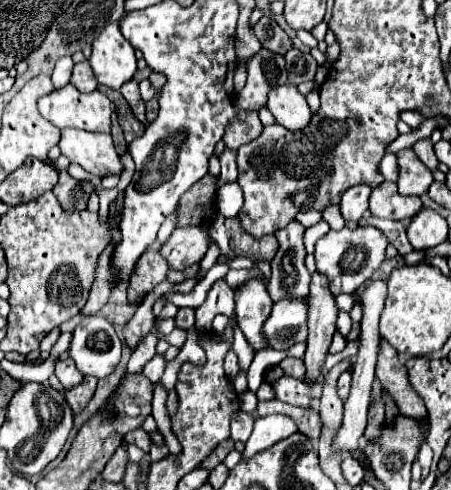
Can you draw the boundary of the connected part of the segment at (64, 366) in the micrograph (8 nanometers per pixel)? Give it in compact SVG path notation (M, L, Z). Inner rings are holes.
M64 359L56 363L56 377L60 379L64 389L72 389L74 385L82 383L82 373L74 367L72 359Z

